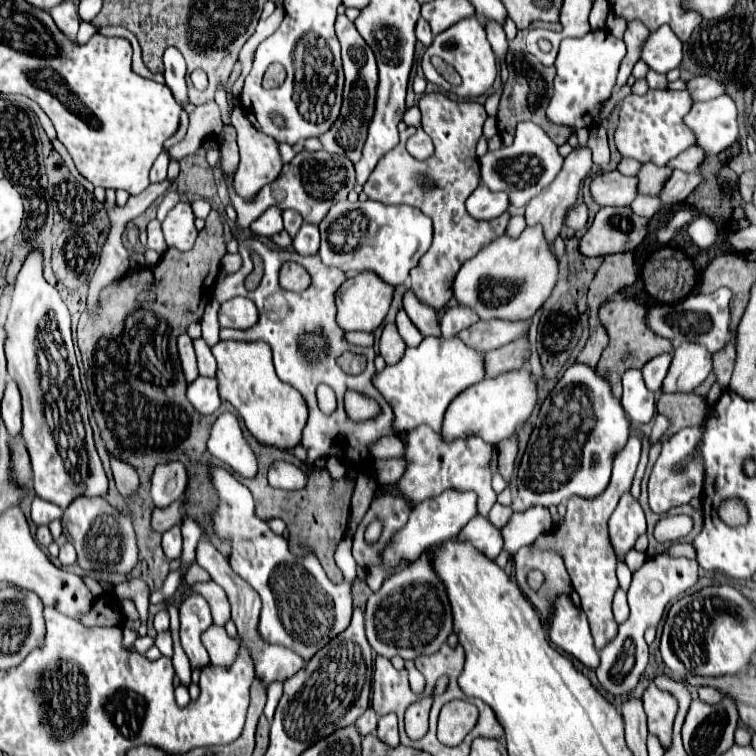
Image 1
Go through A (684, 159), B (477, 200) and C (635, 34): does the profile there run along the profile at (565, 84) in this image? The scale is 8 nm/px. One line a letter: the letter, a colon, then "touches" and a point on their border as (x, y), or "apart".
A: apart
B: apart
C: touches (621, 62)

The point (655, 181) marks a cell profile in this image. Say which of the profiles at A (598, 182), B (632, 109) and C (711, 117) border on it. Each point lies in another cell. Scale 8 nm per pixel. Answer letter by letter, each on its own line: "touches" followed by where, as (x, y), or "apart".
A: touches (637, 184)
B: touches (653, 163)
C: apart

